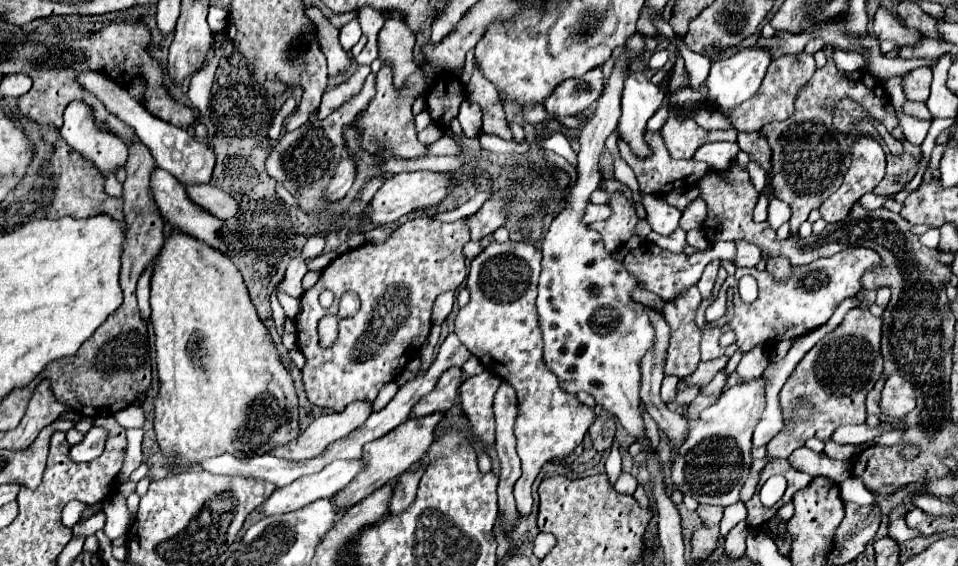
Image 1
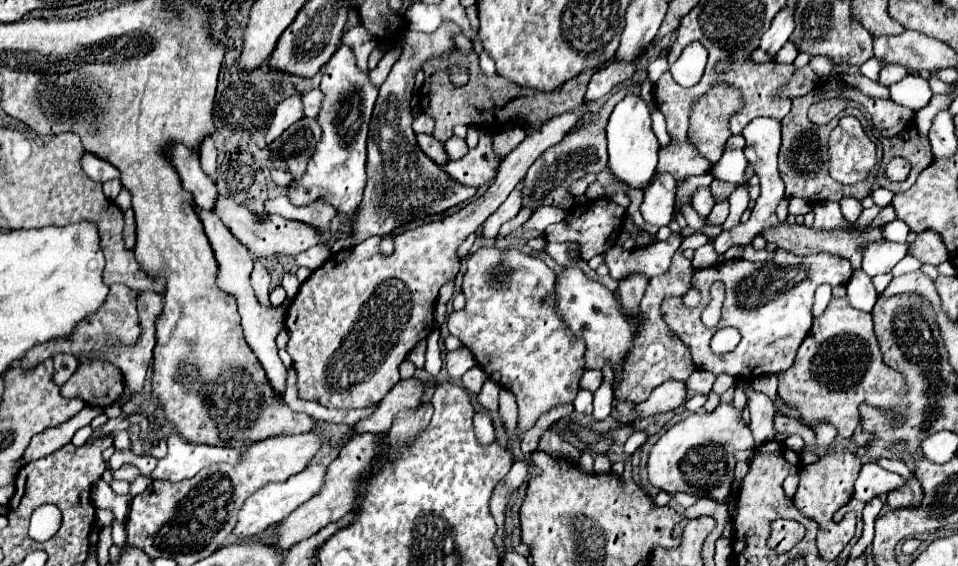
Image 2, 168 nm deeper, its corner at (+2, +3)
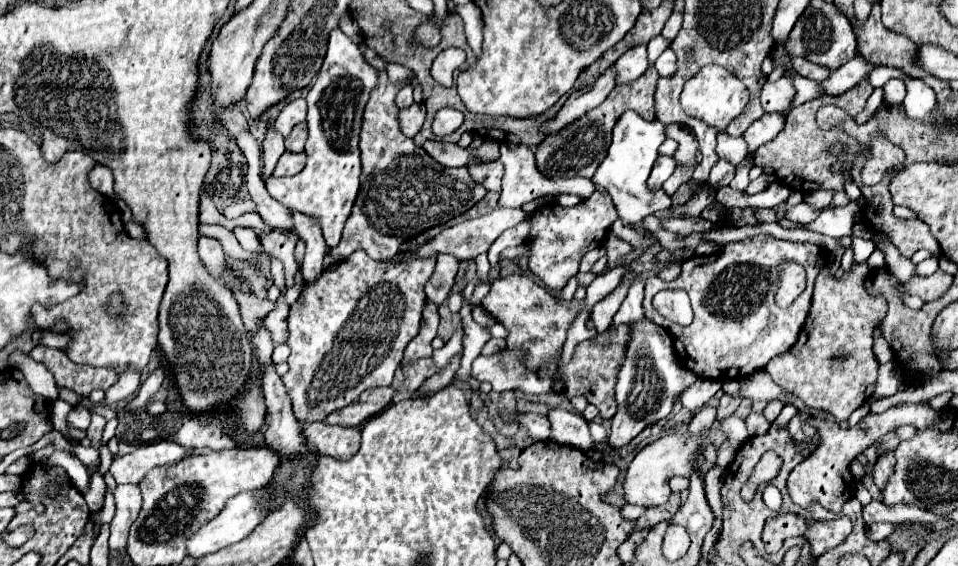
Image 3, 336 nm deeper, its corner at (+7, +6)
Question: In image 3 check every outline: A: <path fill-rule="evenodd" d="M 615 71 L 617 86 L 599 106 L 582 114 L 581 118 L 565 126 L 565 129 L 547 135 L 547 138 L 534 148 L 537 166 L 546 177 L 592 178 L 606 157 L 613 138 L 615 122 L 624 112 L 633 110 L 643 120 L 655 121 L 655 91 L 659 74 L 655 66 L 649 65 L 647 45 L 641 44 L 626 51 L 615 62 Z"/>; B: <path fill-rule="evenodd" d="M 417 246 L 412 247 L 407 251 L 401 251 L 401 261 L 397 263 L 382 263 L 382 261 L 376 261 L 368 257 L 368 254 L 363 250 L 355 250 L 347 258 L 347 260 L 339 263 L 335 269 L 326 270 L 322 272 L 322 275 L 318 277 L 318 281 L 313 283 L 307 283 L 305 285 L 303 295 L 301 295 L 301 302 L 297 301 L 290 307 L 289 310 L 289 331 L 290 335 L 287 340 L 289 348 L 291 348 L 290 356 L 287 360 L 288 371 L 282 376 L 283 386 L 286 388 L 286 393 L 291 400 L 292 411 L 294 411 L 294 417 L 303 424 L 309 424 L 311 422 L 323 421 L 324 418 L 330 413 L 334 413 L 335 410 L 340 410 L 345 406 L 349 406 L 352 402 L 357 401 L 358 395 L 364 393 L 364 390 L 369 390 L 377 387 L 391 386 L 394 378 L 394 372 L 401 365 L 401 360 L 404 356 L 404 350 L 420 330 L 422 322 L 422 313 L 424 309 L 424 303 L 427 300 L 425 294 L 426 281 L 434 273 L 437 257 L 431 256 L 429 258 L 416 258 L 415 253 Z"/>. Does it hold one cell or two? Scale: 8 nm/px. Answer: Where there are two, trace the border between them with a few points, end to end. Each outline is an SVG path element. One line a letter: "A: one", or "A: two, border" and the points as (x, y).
A: two, border (649, 65), (632, 81), (617, 84)
B: one

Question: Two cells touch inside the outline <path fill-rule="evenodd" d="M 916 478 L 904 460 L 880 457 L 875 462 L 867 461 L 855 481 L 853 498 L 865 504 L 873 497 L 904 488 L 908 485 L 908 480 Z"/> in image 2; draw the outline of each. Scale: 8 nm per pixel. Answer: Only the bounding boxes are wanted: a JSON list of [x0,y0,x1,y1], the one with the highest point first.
[[875,457,917,480],[853,461,908,504]]

